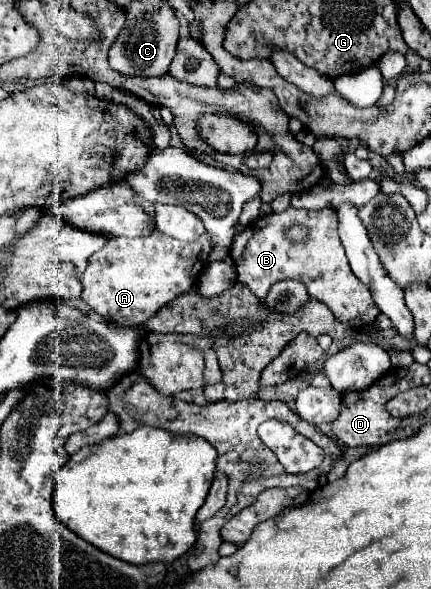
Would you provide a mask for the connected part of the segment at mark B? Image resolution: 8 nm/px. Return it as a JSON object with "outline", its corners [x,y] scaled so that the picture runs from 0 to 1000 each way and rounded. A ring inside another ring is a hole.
{"outline":[[[666,353],[652,363],[624,363],[610,370],[596,370],[573,387],[564,387],[536,418],[536,438],[545,445],[550,475],[582,489],[582,496],[596,506],[615,506],[619,492],[661,472],[684,472],[712,486],[712,496],[749,513],[782,543],[791,543],[800,553],[838,557],[870,547],[870,540],[884,533],[875,526],[875,516],[865,513],[856,489],[828,475],[828,469],[814,462],[800,424],[787,407],[784,370],[773,353],[749,357],[684,357]],[[671,384],[703,384],[712,387],[712,401],[698,411],[680,411],[671,401],[661,401],[661,390]]]}

